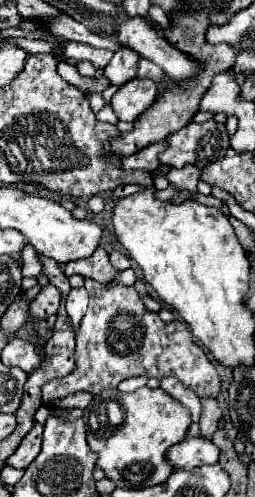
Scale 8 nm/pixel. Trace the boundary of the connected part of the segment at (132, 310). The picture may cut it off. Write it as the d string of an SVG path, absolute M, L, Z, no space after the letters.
M86 282L86 290L90 294L90 304L76 336L76 368L68 376L54 378L42 386L44 402L76 392L100 394L102 390L116 388L122 380L132 376L158 380L164 376L176 376L200 398L208 398L210 394L216 396L220 392L220 378L212 362L194 342L194 336L184 322L162 322L156 312L150 312L144 306L134 288Z

